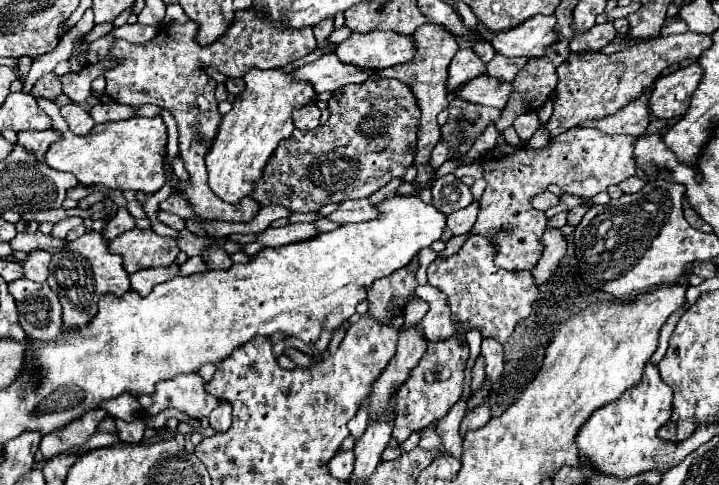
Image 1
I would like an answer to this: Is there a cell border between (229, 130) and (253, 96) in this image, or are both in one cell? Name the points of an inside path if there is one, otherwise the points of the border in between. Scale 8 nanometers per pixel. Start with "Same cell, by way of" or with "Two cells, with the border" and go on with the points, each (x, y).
Same cell, by way of (233, 131)

